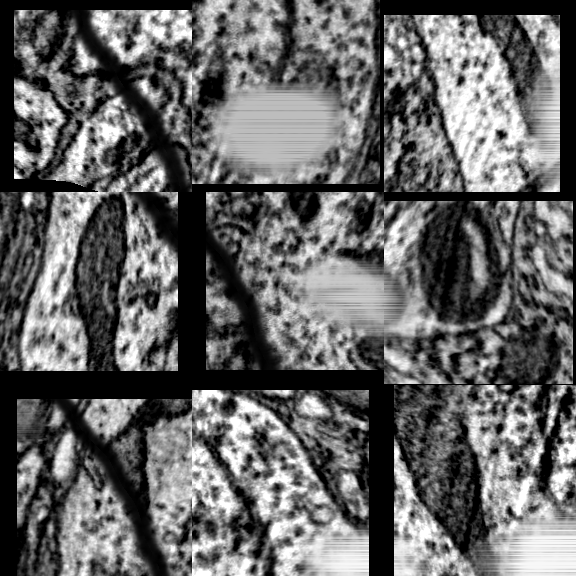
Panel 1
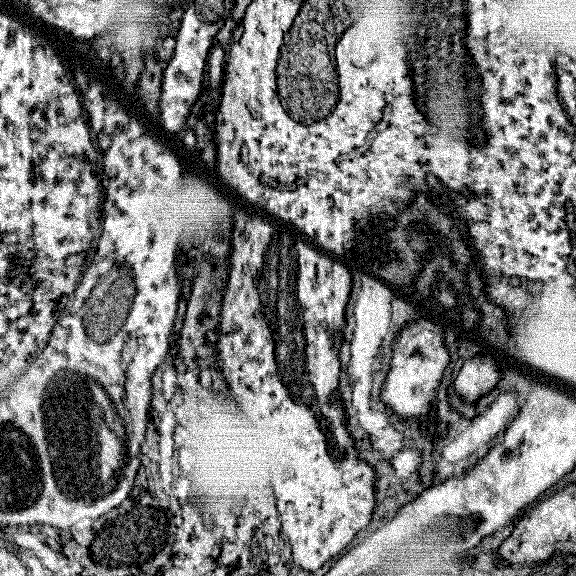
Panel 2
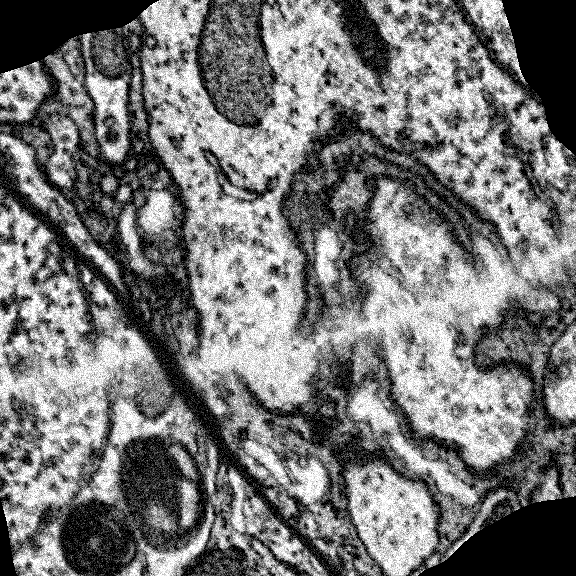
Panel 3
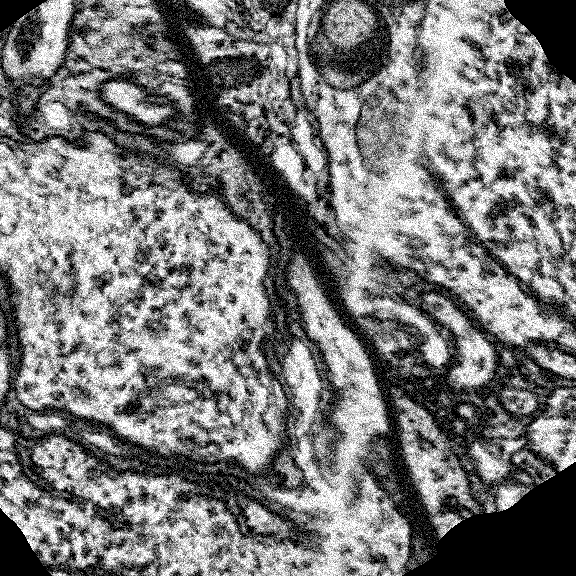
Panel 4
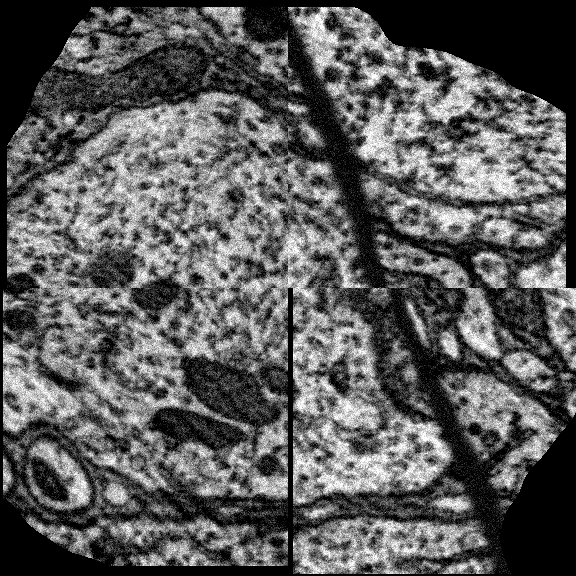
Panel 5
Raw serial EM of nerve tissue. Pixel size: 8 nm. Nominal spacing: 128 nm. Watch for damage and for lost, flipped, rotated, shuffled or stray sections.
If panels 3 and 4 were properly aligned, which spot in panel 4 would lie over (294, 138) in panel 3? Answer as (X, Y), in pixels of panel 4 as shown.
(321, 451)

